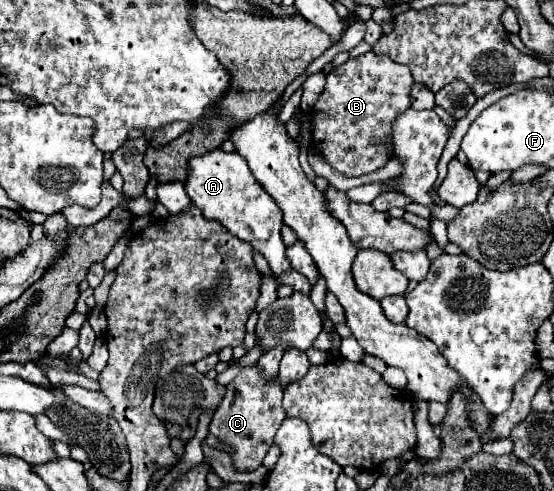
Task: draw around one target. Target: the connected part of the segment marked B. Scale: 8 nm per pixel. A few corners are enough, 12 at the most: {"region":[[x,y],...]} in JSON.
{"region":[[373,50],[335,66],[311,140],[349,178],[383,168],[409,68]]}

